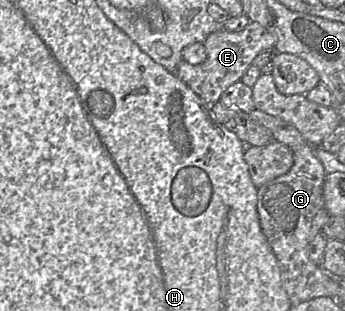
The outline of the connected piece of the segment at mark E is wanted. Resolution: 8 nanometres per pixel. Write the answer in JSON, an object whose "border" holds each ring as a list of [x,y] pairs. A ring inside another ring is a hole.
{"border":[[[256,22],[249,23],[240,32],[228,32],[223,28],[211,33],[203,42],[206,59],[203,63],[192,65],[182,60],[173,72],[208,106],[219,102],[222,93],[232,84],[239,82],[261,52],[273,50],[276,35]]]}

